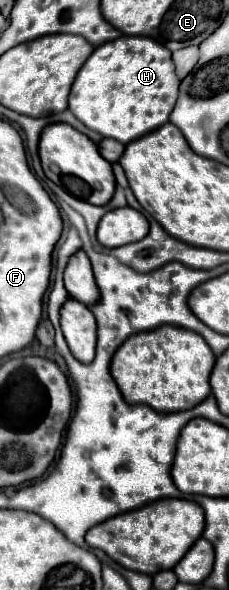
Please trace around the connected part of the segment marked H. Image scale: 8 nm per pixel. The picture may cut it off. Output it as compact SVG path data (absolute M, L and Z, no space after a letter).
M120 36L98 46L80 68L70 90L68 110L90 130L128 144L168 122L178 86L168 48L146 36Z

